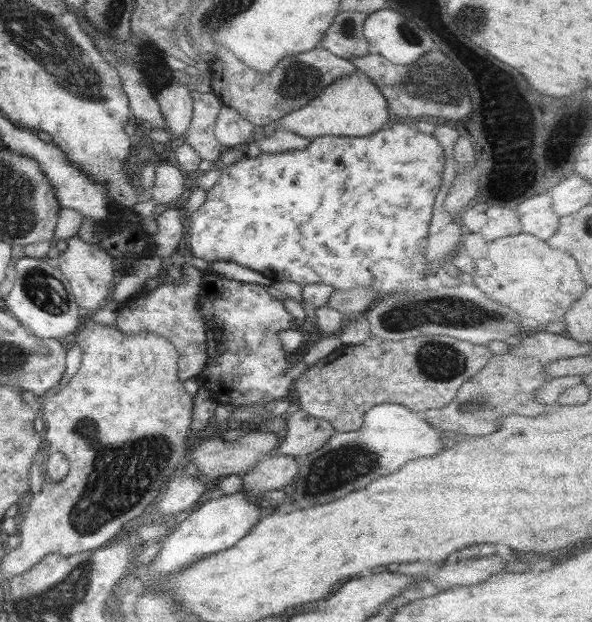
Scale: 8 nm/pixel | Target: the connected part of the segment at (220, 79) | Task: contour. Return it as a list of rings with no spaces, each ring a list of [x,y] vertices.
[[[323,47],[298,53],[294,59],[285,57],[271,72],[266,73],[255,72],[227,49],[221,49],[218,57],[209,65],[212,93],[222,100],[223,105],[234,108],[245,120],[265,128],[271,128],[291,111],[299,110],[318,97],[335,79],[358,70],[351,61]]]

